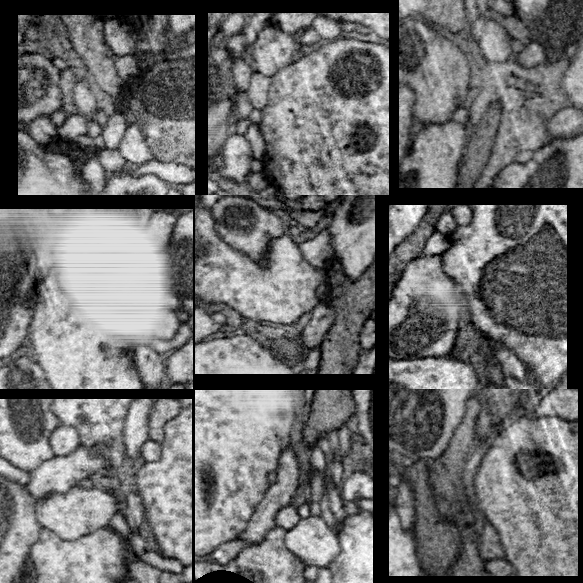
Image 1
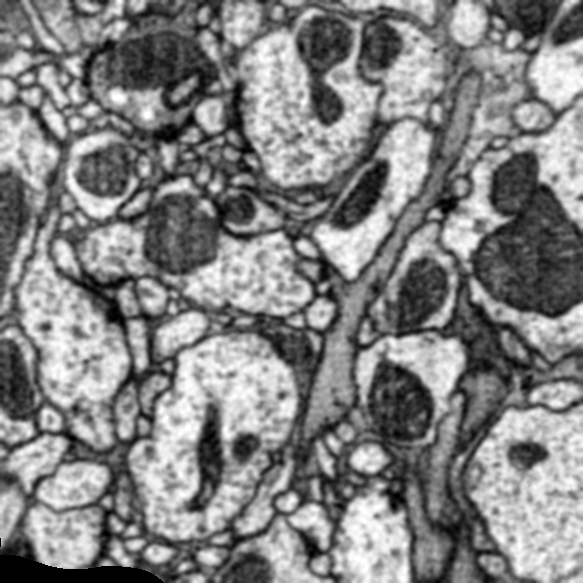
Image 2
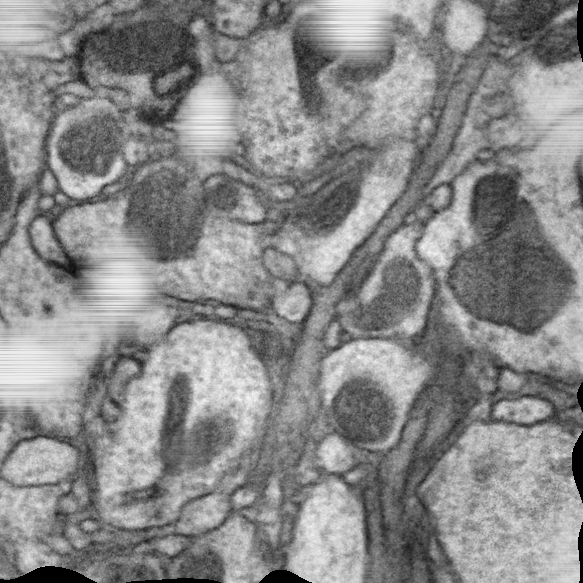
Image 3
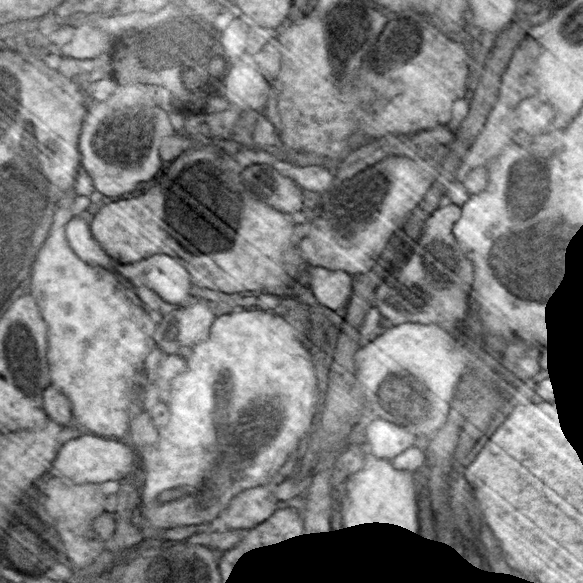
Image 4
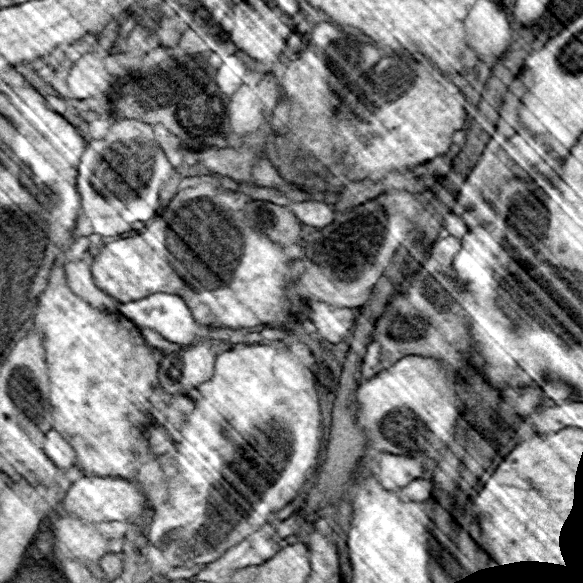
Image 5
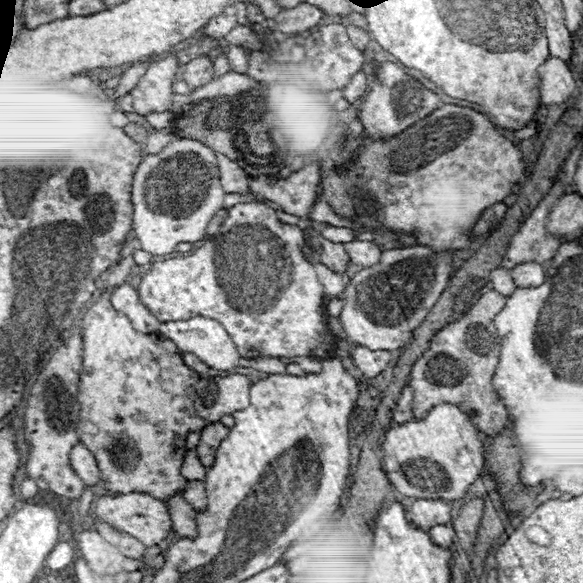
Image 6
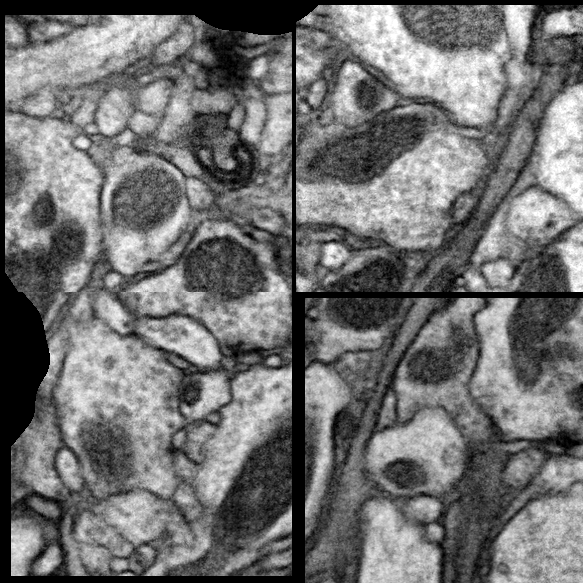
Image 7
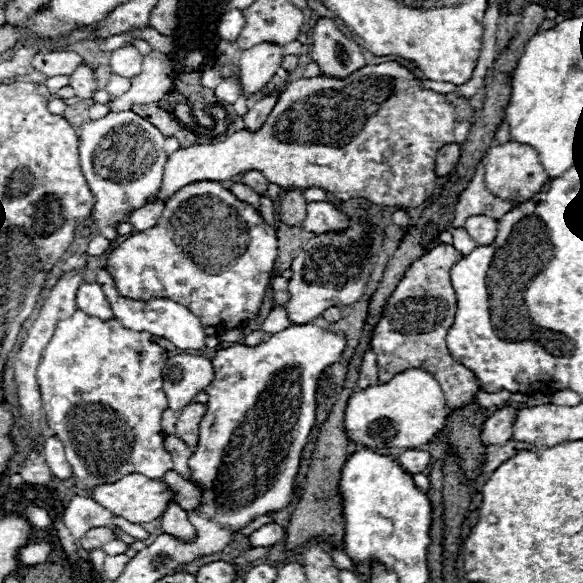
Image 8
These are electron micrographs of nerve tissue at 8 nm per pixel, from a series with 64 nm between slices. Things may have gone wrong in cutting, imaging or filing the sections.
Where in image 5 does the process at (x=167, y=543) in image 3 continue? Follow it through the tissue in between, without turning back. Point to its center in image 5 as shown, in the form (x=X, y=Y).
(x=242, y=577)

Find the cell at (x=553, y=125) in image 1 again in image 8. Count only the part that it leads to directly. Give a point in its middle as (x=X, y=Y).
(x=513, y=171)

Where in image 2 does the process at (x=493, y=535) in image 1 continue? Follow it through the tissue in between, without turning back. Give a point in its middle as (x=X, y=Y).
(x=481, y=543)

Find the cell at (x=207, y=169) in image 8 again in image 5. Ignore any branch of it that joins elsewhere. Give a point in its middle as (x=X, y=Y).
(x=403, y=112)

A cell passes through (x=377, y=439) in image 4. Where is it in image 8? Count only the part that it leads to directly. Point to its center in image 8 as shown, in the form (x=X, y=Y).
(x=415, y=462)

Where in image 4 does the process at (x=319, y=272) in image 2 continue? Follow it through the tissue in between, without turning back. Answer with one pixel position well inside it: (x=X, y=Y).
(x=307, y=250)

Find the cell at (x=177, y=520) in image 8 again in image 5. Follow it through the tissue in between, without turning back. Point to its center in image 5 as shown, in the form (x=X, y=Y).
(x=153, y=482)

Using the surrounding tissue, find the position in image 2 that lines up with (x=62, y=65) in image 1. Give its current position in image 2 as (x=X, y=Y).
(x=26, y=33)

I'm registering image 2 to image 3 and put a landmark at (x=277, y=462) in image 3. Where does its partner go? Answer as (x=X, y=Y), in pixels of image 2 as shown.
(x=316, y=466)

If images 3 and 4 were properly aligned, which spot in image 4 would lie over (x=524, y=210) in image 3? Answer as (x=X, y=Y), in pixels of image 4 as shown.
(x=560, y=188)

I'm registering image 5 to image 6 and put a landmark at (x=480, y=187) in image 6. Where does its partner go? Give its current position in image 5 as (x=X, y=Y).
(x=424, y=138)

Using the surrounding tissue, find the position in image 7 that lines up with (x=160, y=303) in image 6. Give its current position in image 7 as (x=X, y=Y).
(x=138, y=301)

